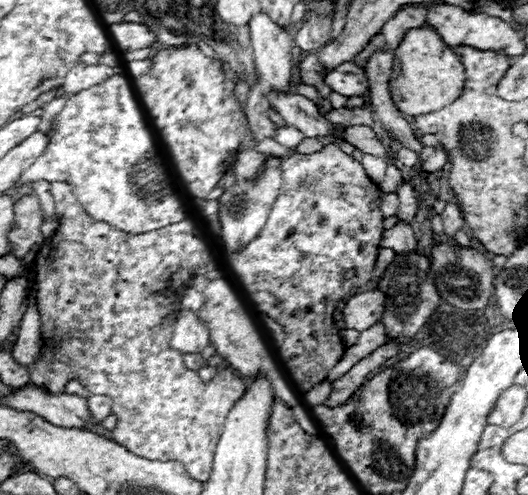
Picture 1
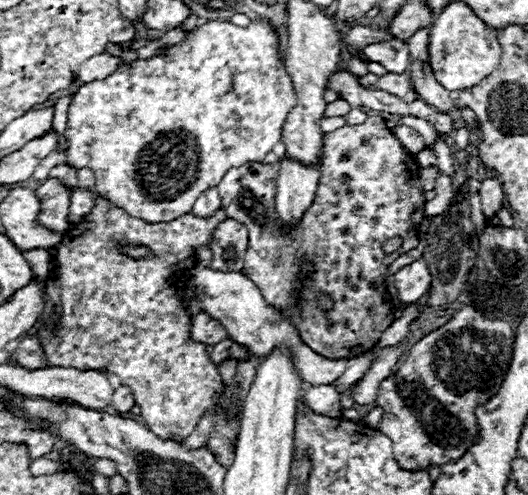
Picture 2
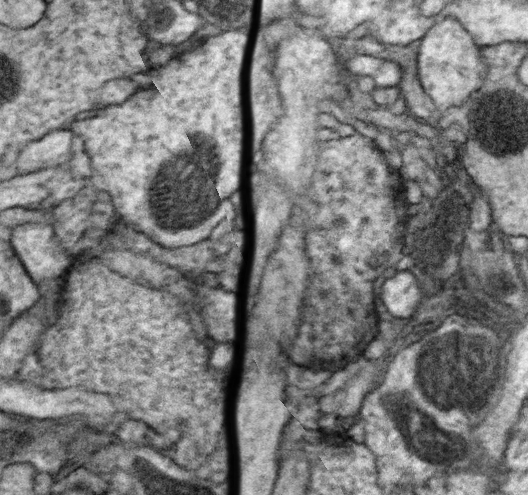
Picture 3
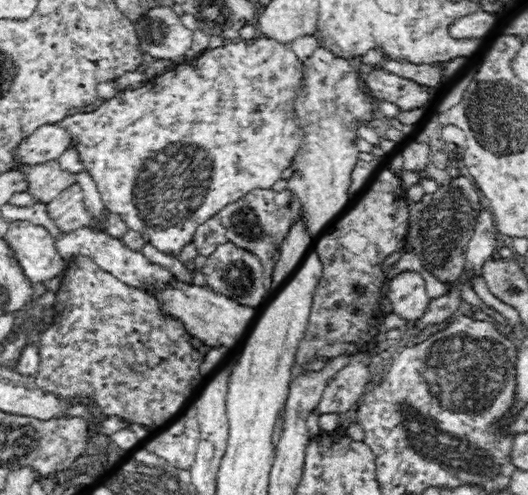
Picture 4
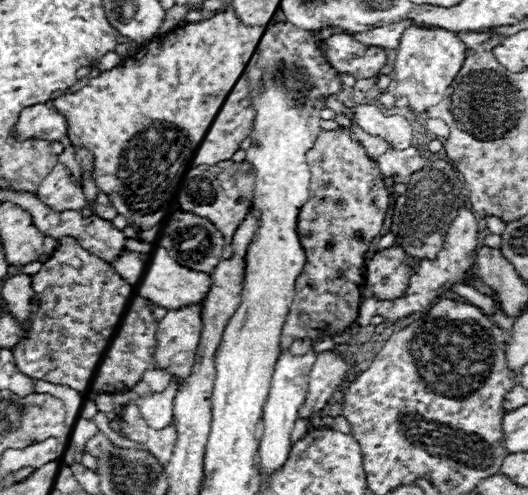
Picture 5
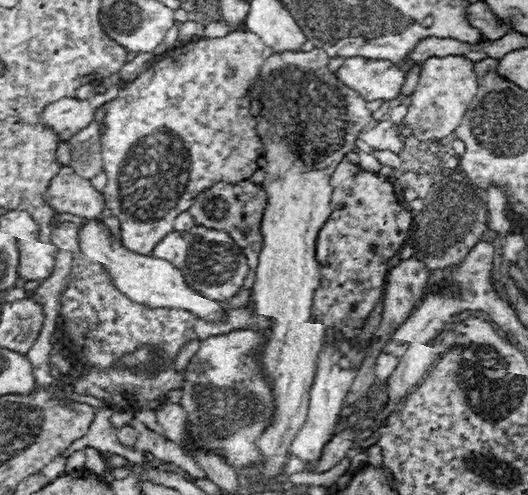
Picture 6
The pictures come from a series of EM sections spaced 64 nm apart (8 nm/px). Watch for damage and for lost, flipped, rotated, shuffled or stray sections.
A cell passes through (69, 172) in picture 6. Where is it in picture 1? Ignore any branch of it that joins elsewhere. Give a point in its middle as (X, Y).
(27, 234)

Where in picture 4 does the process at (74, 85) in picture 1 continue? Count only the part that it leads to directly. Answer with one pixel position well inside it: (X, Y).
(107, 90)

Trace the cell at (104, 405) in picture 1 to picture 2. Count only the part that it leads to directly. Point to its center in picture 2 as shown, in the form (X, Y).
(123, 400)

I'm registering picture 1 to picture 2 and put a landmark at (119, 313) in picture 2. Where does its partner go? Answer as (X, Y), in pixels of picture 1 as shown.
(94, 326)

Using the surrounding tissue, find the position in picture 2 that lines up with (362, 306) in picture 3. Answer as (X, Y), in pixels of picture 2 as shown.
(377, 294)

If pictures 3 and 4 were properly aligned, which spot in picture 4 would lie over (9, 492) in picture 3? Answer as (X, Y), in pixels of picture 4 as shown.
(12, 494)

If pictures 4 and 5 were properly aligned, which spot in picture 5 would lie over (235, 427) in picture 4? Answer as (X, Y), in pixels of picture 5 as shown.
(217, 415)

